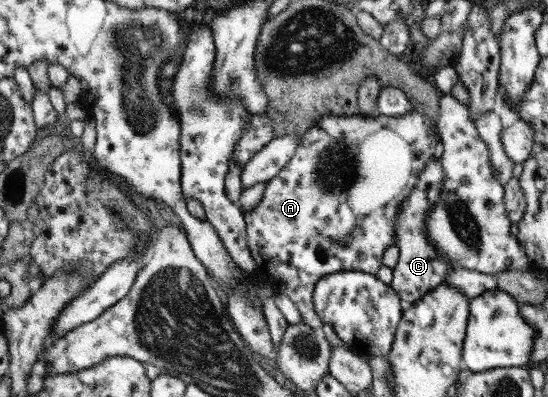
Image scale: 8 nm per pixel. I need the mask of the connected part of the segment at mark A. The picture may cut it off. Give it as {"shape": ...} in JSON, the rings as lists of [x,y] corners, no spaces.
{"shape":[[[413,107],[402,117],[323,115],[301,135],[299,146],[287,165],[265,181],[260,201],[253,209],[241,209],[246,246],[256,266],[255,273],[264,274],[275,293],[288,297],[300,312],[301,323],[315,331],[323,325],[314,313],[311,297],[314,285],[322,276],[346,271],[370,275],[378,272],[384,251],[396,245],[394,223],[402,199],[416,185],[425,163],[438,156],[439,148],[433,125]]]}

